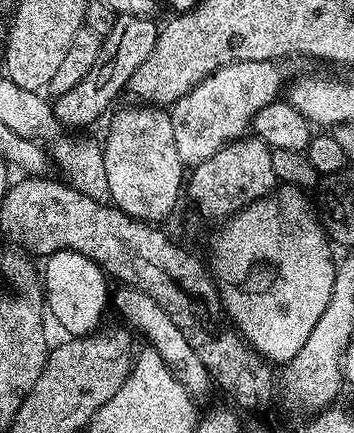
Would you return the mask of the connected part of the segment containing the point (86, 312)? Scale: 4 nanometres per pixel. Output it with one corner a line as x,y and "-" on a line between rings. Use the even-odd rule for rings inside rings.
64,250
64,256
47,255
46,262
52,265
52,286
50,282
50,310
56,313
60,326
72,336
95,331
101,325
100,313
110,306
109,279
100,265
73,250

